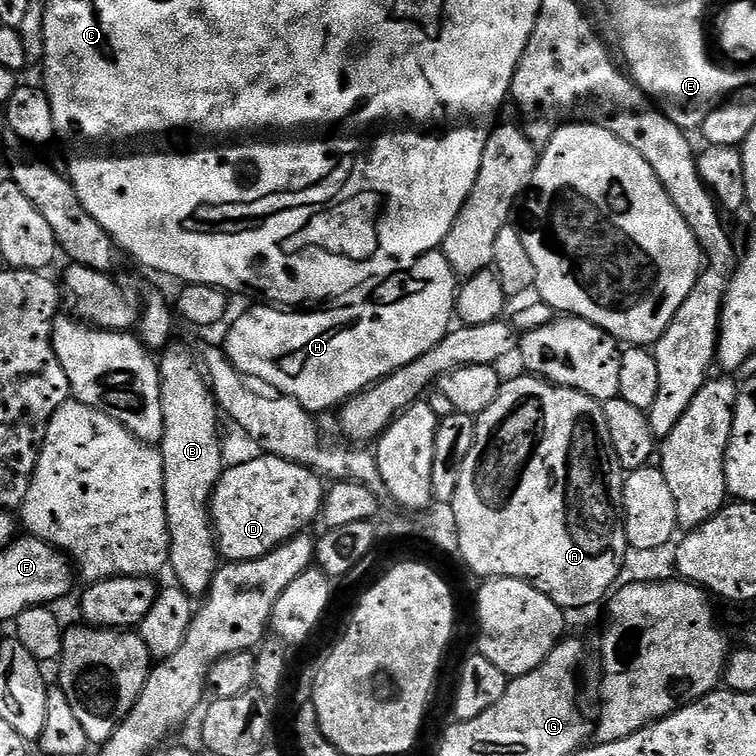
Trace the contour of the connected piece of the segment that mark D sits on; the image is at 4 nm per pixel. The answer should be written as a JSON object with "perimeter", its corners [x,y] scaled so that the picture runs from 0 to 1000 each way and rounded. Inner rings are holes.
{"perimeter":[[[339,601],[324,614],[298,618],[278,668],[292,737],[311,743],[354,735],[369,720],[398,708],[417,688],[419,692],[425,687],[430,649],[430,636],[413,620],[366,603]]]}

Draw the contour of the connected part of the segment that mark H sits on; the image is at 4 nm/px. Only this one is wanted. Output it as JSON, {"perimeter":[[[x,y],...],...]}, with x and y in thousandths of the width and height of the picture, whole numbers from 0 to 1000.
{"perimeter":[[[586,332],[566,333],[553,341],[538,362],[545,366],[545,392],[529,397],[529,402],[508,402],[508,407],[466,407],[459,413],[403,419],[365,417],[339,405],[308,426],[294,459],[321,497],[356,508],[361,520],[392,529],[407,545],[425,548],[433,540],[448,541],[455,530],[532,489],[532,484],[548,479],[563,463],[574,463],[599,433],[606,366]]]}

